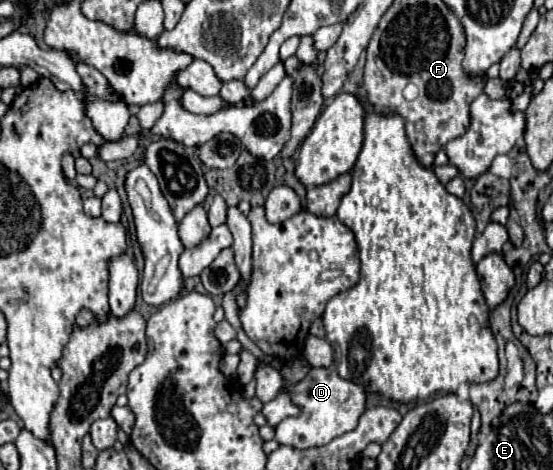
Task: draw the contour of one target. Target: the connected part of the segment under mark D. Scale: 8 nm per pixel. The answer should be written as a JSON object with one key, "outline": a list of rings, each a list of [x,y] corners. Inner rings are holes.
{"outline":[[[332,367],[310,369],[306,377],[292,387],[292,399],[302,407],[298,417],[288,417],[276,427],[276,441],[280,445],[290,445],[296,449],[320,447],[330,443],[334,437],[352,431],[366,409],[366,387],[340,379]]]}

